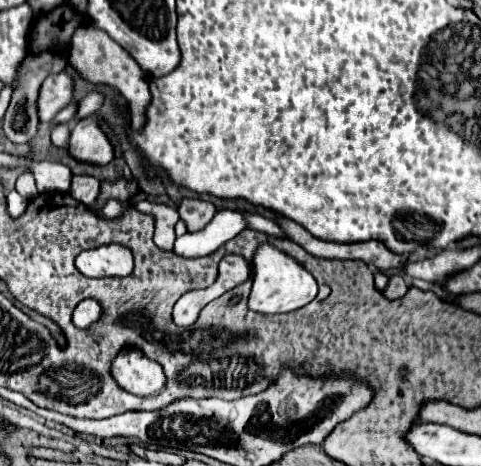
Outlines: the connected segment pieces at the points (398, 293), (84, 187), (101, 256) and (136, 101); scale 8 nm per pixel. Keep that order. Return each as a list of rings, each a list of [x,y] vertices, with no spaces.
[[[390,277],[390,283],[388,283],[386,291],[384,291],[384,297],[390,299],[390,301],[402,299],[402,295],[406,295],[406,291],[408,291],[408,285],[406,285],[406,281],[402,277]]]
[[[76,175],[72,179],[70,195],[84,205],[94,205],[100,195],[100,181],[94,177],[88,177],[88,175]]]
[[[111,243],[80,253],[75,265],[86,277],[130,275],[134,260],[132,251],[120,244]]]
[[[92,25],[80,27],[74,37],[72,37],[72,45],[68,51],[68,63],[74,67],[74,71],[94,83],[94,85],[110,85],[114,87],[118,93],[122,93],[132,107],[132,129],[140,131],[146,117],[146,105],[150,103],[150,91],[148,91],[148,83],[146,83],[146,73],[138,67],[138,63],[116,43],[112,41],[102,29],[96,29]]]

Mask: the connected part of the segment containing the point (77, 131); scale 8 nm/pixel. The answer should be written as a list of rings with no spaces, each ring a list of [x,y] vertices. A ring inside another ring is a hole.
[[[86,117],[86,119],[80,119],[72,129],[68,155],[80,163],[92,163],[102,167],[112,161],[114,151],[106,135],[100,131],[96,119]]]

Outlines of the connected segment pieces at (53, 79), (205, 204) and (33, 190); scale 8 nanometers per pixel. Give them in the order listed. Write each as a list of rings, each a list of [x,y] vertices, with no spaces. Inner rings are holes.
[[[62,71],[56,75],[50,75],[38,93],[38,117],[40,123],[48,123],[54,119],[54,115],[66,107],[72,99],[72,77],[70,71]]]
[[[182,199],[180,207],[178,207],[178,213],[180,213],[180,219],[186,223],[186,231],[194,233],[194,231],[204,229],[212,221],[212,217],[216,213],[216,207],[210,201]]]
[[[25,172],[19,176],[15,183],[15,189],[24,199],[28,199],[28,201],[39,195],[34,177],[29,172]]]

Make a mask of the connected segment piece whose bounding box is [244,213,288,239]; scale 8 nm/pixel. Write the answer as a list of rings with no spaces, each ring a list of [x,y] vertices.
[[[244,213],[244,217],[246,217],[246,221],[250,223],[250,227],[254,227],[256,231],[262,231],[262,233],[266,233],[266,235],[270,235],[270,237],[280,237],[280,239],[288,239],[288,235],[286,233],[282,233],[282,229],[274,223],[274,221],[270,221],[270,219],[264,219],[262,215],[256,215],[256,213]]]

